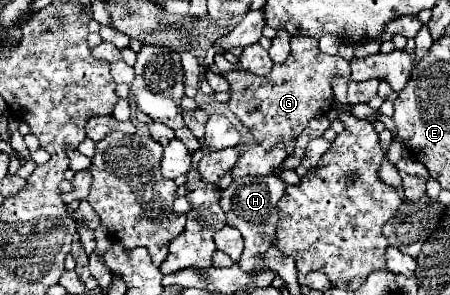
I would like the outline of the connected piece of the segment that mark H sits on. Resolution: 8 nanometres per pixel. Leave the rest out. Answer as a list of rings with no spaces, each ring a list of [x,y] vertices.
[[[263,175],[263,177],[239,177],[233,179],[227,189],[221,191],[221,209],[225,211],[227,225],[241,231],[245,249],[237,265],[245,273],[255,273],[259,269],[267,269],[263,263],[263,253],[271,249],[277,241],[277,225],[279,225],[279,207],[277,201],[283,195],[287,183],[277,175]]]

